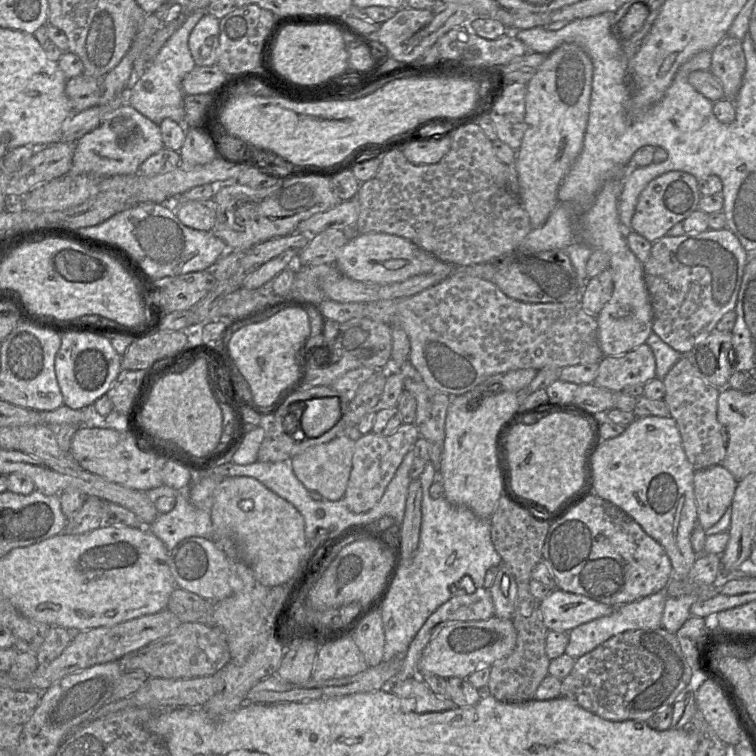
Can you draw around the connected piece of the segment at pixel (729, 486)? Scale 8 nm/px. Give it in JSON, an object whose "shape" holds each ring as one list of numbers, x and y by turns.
{"shape":[[722,464,695,471,694,496,698,521,704,530,717,523,731,506,737,483]]}

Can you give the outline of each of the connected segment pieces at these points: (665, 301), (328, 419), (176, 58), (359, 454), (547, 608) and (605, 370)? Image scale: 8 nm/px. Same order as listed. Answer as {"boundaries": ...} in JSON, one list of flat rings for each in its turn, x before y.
{"boundaries":[[[728,228,685,232,682,236,664,236,653,242,649,258,643,264,644,281,653,309,652,331,674,350,683,355,688,353,727,312,735,309,744,268,750,256]],[[336,396,309,399,301,410,302,430,310,438,321,436,342,417,341,402]],[[200,9,190,14,175,33,166,41,158,54,146,68,132,89,123,89,121,95,127,96,128,103,146,118,159,125,164,119,183,123,185,117,183,78,196,66,189,47,188,38,197,22,207,13]],[[402,423,392,434,387,436,369,432,355,441,352,468,343,499,354,513,363,513,373,508,383,496,388,484,394,477,407,452,413,449,420,437,417,426]],[[554,589,539,603,542,621,549,631,569,633,579,625,607,616,613,607,588,597]],[[646,343,618,356,604,356,594,383,612,392,626,386,645,384,656,377,656,362,652,349]]]}

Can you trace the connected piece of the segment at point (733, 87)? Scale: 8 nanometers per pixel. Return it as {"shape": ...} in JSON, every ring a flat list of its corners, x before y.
{"shape":[[727,35,713,50,709,71,720,81,724,99,734,101,742,85,746,59,742,41]]}

